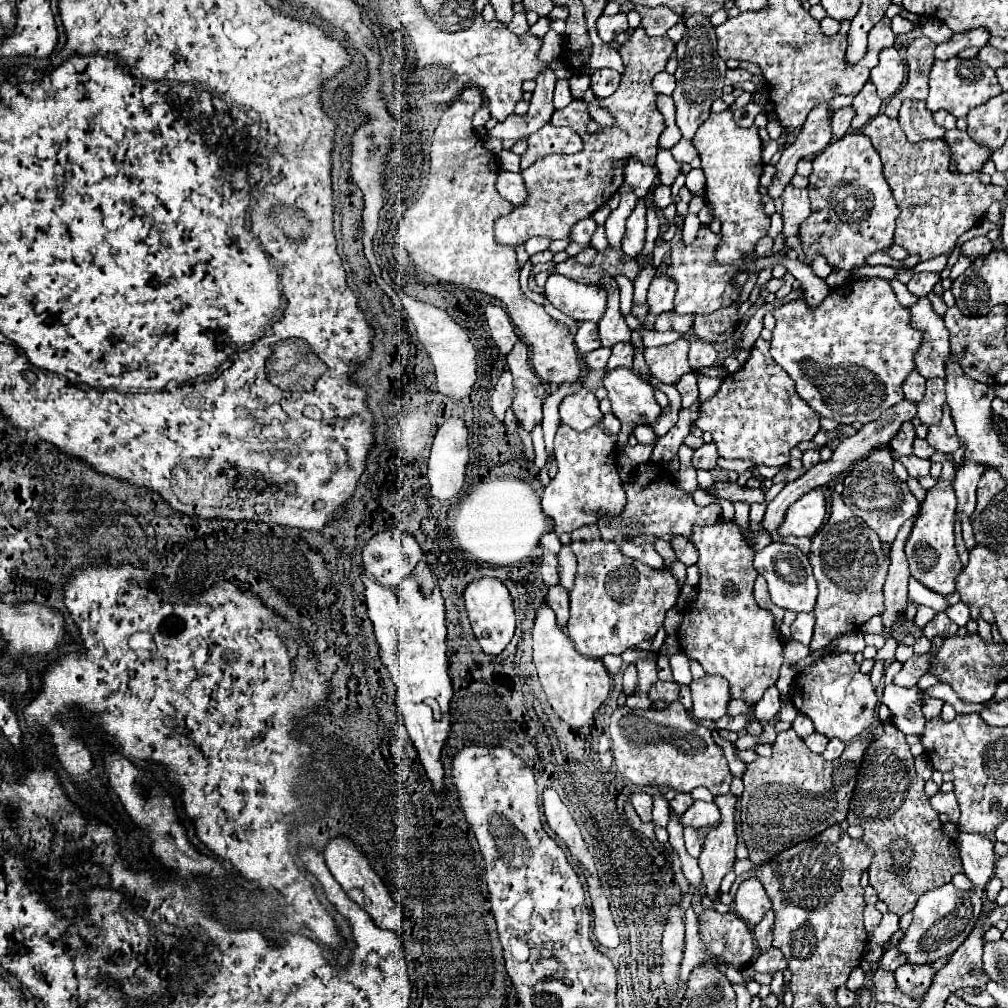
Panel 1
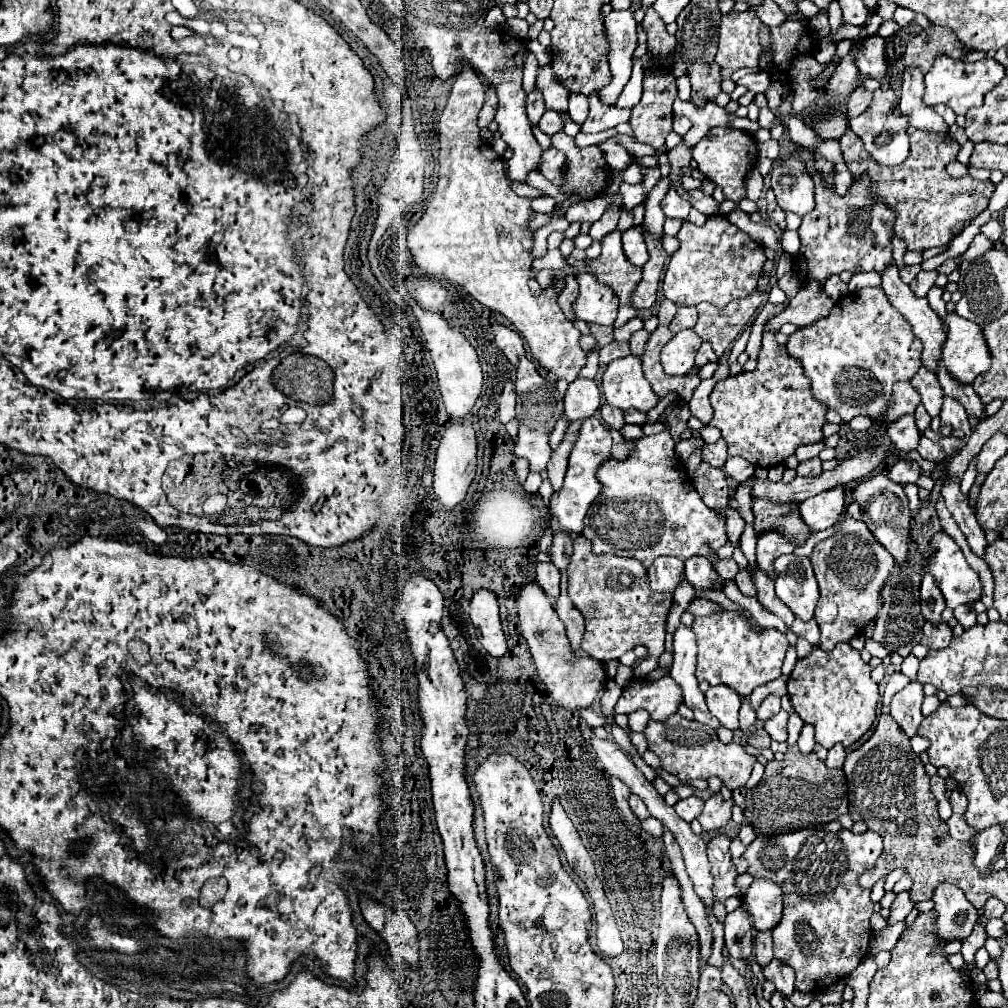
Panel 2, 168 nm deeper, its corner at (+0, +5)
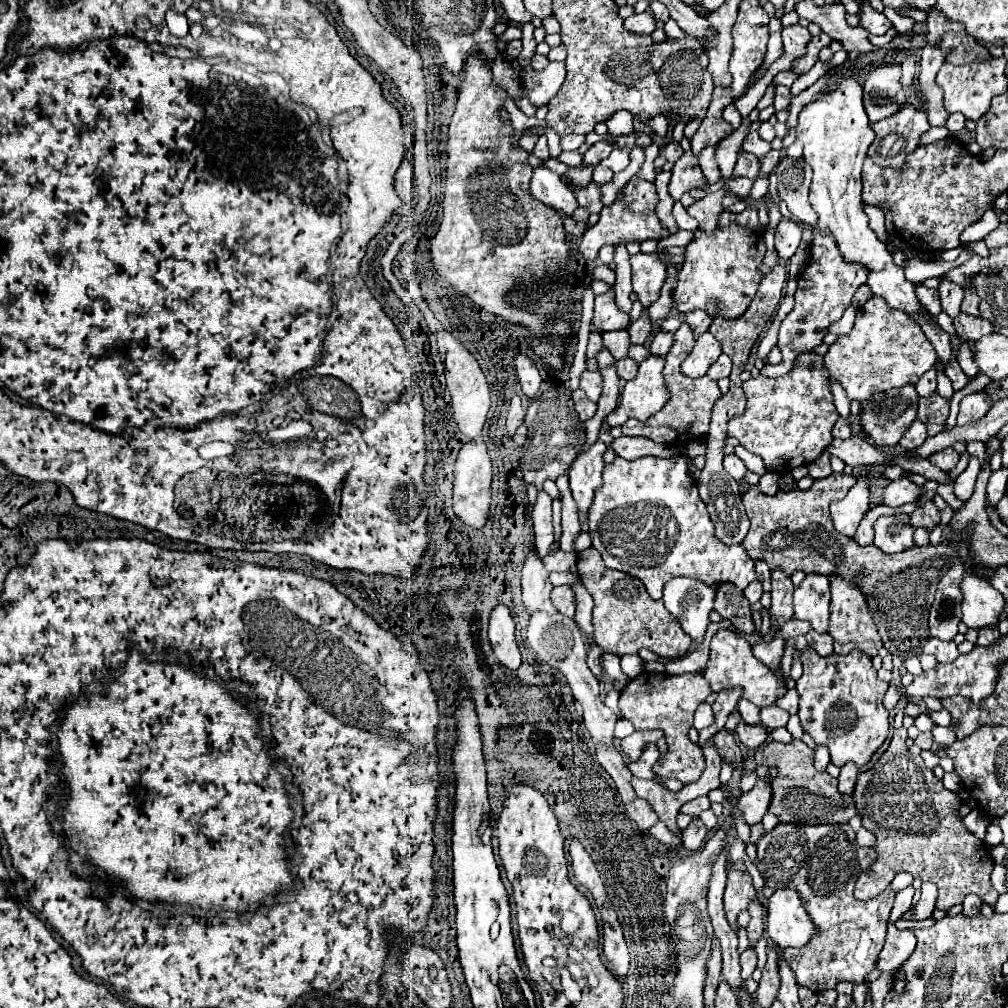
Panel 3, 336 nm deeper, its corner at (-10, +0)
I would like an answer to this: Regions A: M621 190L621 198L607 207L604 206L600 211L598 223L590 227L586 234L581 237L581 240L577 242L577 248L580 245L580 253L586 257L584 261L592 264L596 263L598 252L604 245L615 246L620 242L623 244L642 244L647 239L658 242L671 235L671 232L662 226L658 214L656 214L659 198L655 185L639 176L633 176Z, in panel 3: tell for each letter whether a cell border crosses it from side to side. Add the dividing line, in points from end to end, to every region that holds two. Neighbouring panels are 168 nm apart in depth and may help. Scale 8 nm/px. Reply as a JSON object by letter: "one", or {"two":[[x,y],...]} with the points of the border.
{"A":"one"}

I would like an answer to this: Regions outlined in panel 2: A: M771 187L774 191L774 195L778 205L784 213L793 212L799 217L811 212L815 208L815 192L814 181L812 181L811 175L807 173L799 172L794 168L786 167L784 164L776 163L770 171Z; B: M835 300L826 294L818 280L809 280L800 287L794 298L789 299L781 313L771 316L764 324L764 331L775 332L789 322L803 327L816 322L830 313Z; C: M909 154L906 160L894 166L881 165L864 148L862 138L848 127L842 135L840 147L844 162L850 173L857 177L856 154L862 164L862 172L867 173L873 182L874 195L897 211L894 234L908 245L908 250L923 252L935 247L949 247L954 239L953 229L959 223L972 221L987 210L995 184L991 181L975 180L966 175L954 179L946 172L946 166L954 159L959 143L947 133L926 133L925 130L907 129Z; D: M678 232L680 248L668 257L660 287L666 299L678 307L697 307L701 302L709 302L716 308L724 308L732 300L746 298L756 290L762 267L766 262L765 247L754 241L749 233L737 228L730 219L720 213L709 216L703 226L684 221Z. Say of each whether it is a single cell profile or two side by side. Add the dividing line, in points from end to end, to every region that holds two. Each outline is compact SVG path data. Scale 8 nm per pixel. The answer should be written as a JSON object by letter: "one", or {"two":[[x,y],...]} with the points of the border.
{"A":"one","B":"one","C":"one","D":"one"}

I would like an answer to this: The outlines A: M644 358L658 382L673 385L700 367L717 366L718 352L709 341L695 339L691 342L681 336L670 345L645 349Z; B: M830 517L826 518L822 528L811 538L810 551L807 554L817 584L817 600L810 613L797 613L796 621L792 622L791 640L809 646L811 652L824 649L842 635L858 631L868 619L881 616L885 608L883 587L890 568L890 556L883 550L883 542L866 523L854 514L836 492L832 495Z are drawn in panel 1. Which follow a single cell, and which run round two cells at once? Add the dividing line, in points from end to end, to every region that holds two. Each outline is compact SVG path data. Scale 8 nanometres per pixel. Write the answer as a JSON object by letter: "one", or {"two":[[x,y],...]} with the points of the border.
{"A":{"two":[[691,342],[688,347],[687,360],[694,370]]},"B":{"two":[[813,612],[814,626],[809,645]]}}

